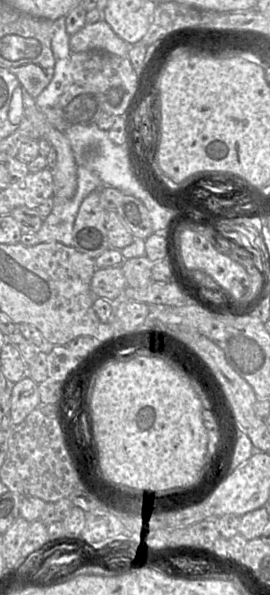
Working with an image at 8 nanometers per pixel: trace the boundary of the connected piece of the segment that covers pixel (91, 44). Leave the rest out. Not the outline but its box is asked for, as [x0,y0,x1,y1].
[69,19,131,57]

